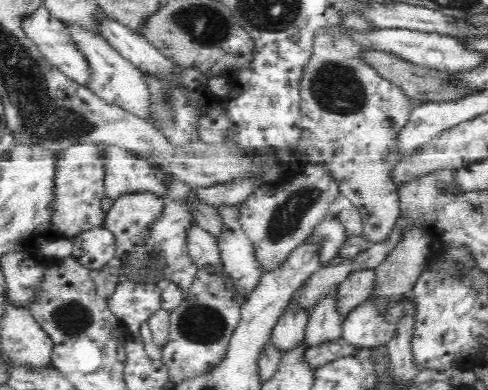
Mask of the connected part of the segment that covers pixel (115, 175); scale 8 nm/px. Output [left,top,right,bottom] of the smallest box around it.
[93,141,163,199]

